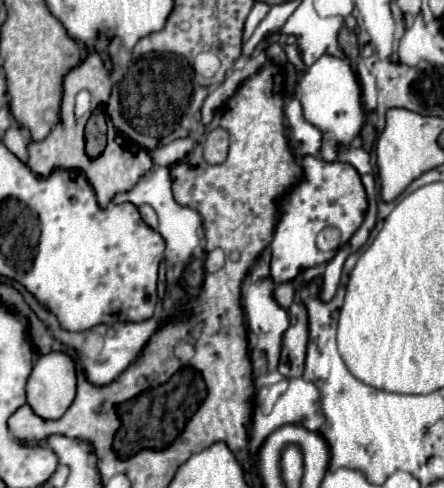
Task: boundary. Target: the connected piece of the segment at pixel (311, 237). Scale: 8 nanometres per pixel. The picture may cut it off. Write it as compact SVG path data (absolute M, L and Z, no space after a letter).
M306 156L302 166L304 166L304 180L284 196L280 204L282 208L280 220L272 240L270 268L272 268L272 278L276 284L290 282L304 268L330 260L334 252L320 252L316 248L316 236L324 228L338 228L338 230L344 230L344 240L348 242L350 236L362 224L364 212L366 212L364 186L360 182L358 172L350 164L344 164L344 162L330 164L330 162L324 162L322 158Z

